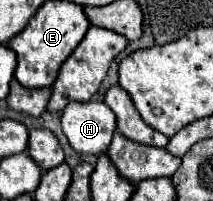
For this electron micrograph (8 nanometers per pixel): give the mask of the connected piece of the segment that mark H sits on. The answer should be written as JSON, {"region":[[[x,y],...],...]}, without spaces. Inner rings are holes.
{"region":[[[100,100],[70,102],[62,112],[62,130],[78,154],[102,154],[116,130],[114,112]]]}

